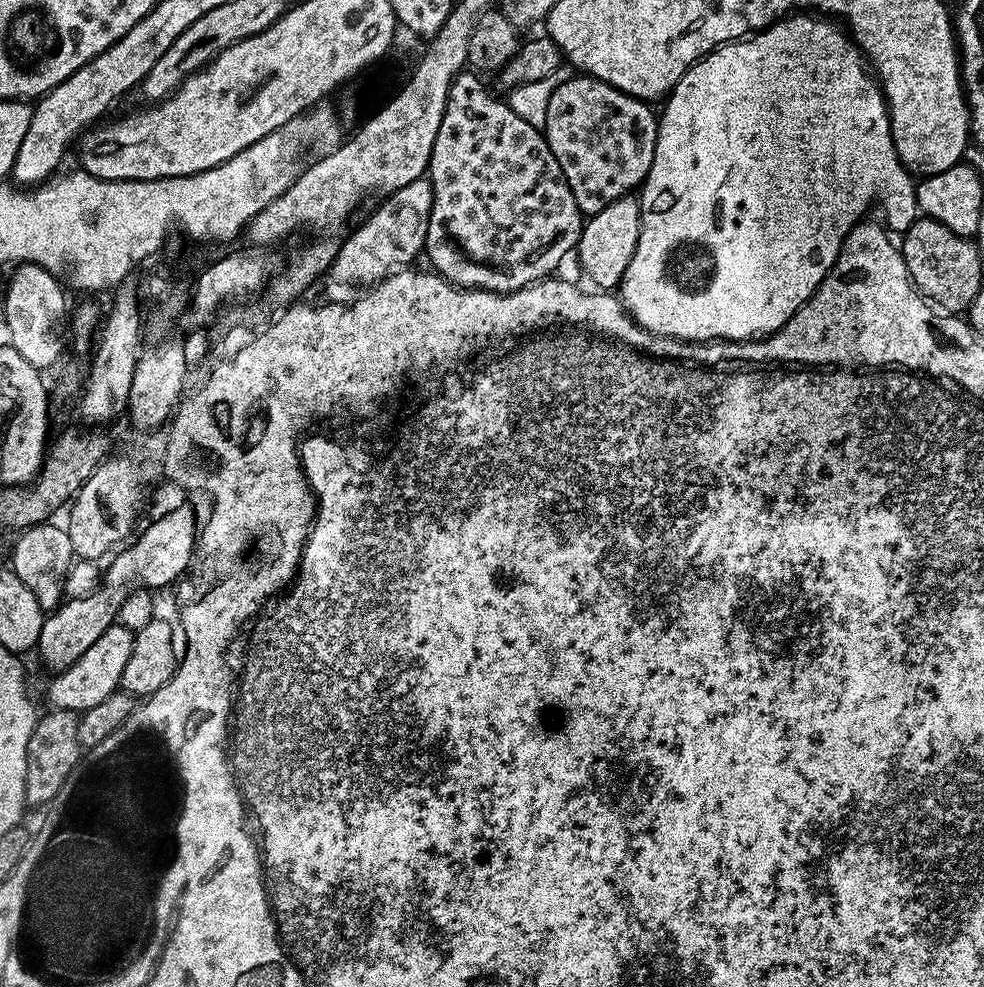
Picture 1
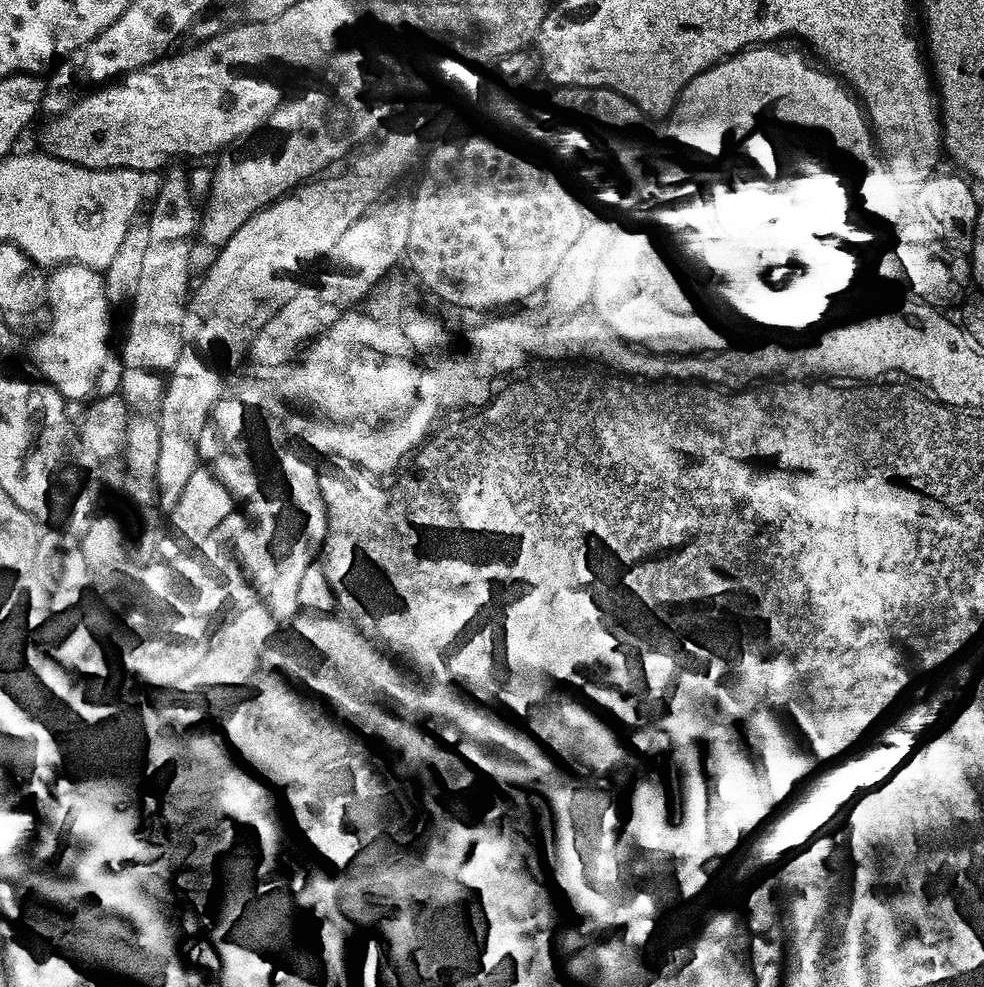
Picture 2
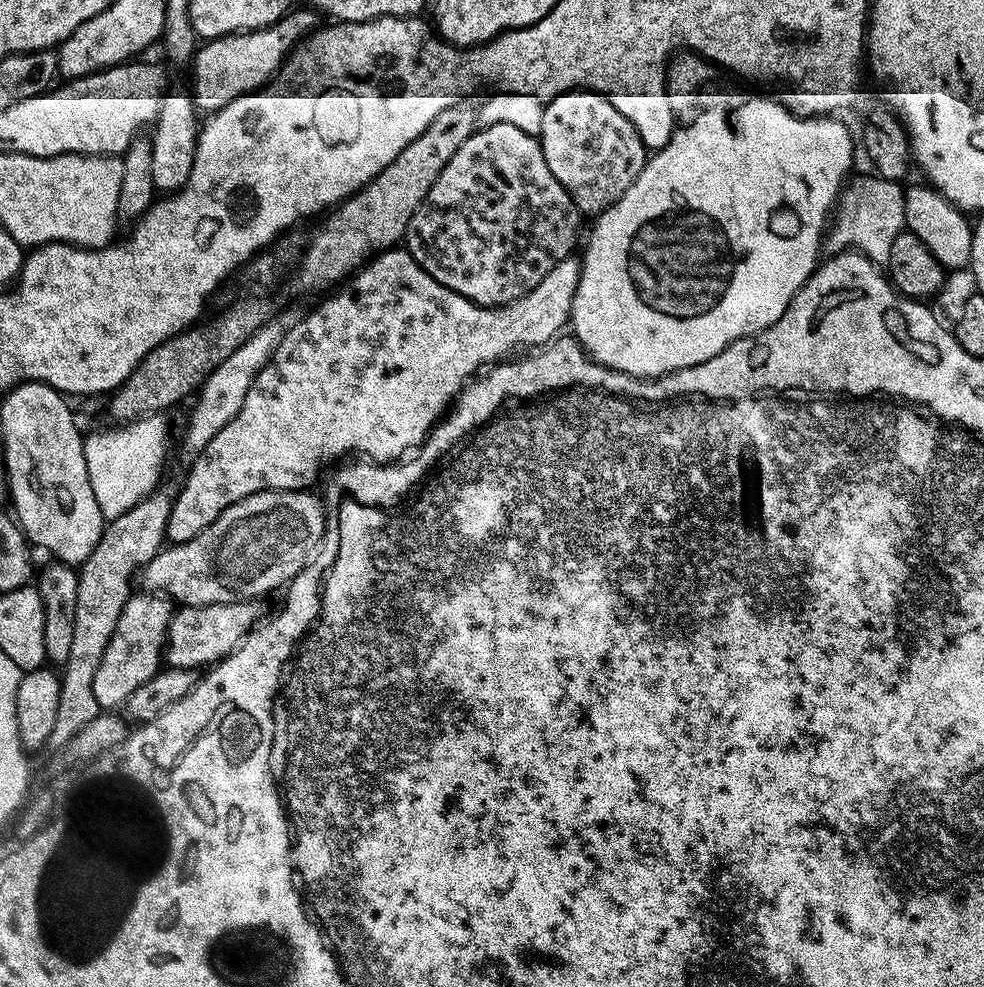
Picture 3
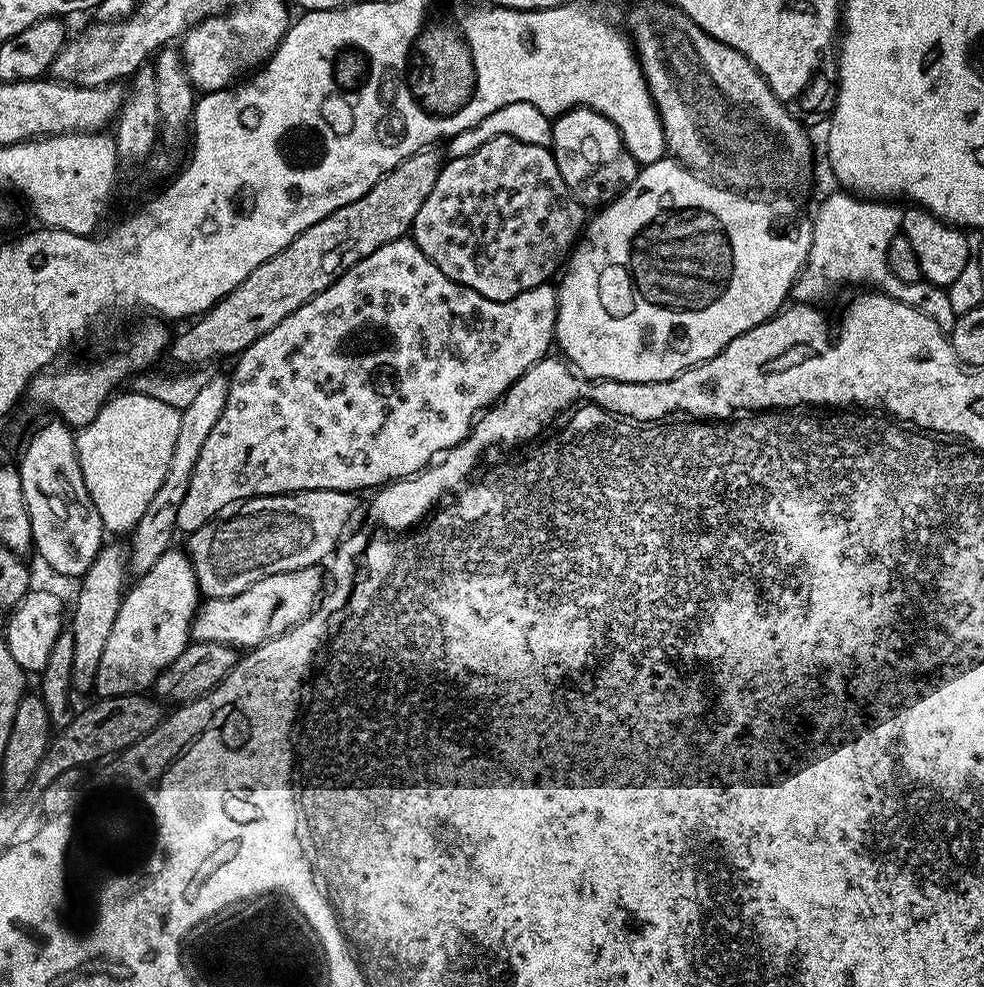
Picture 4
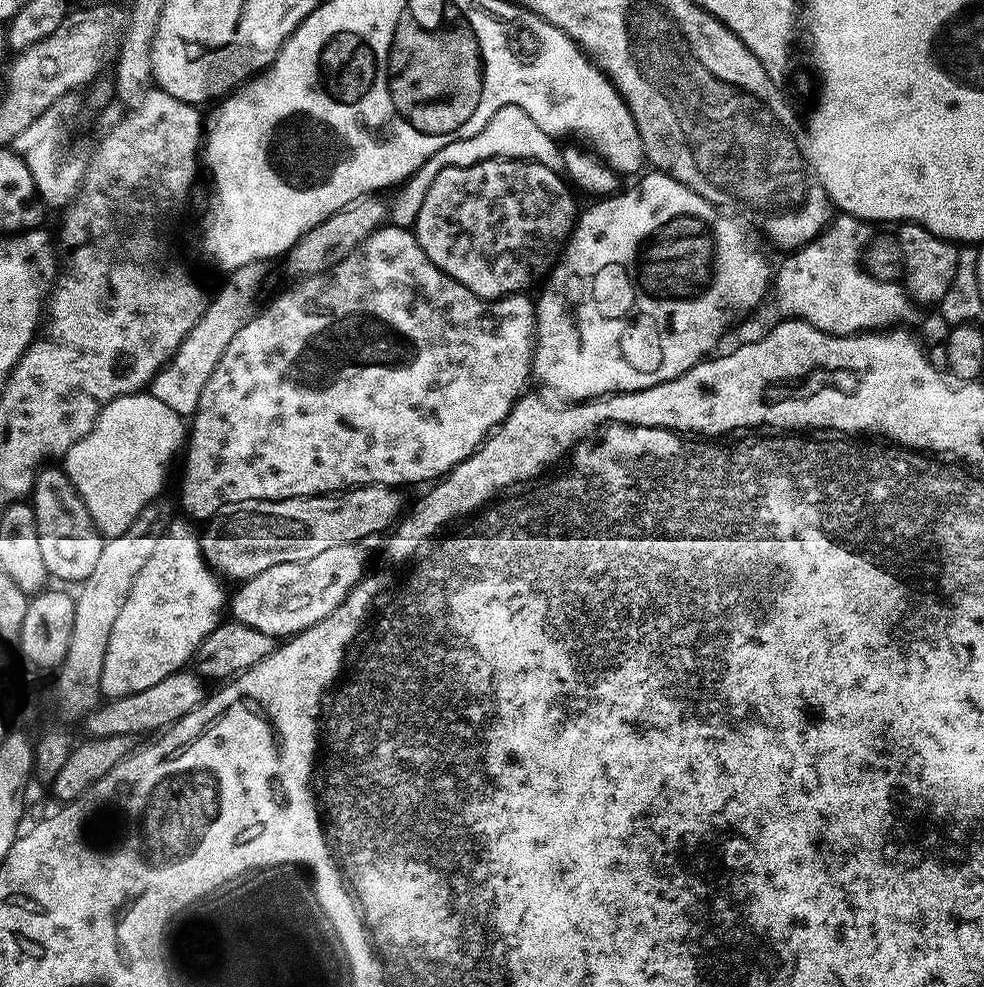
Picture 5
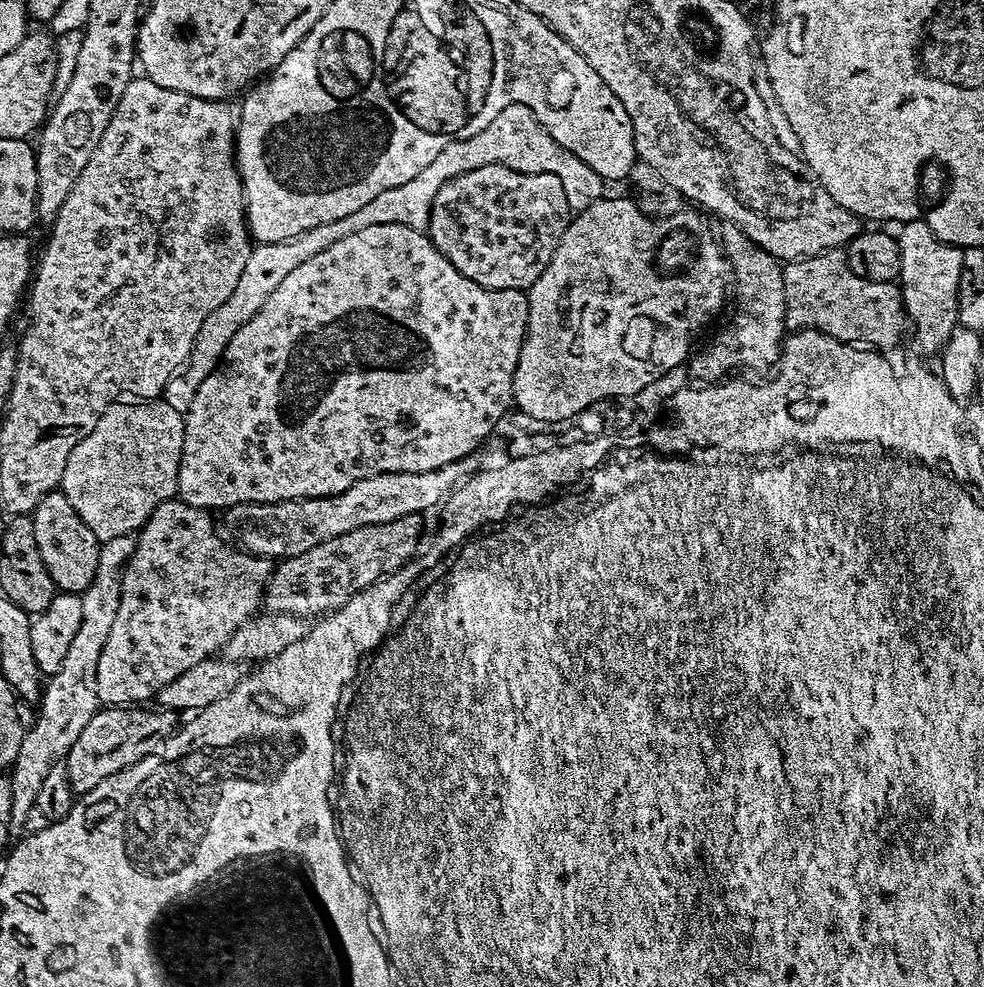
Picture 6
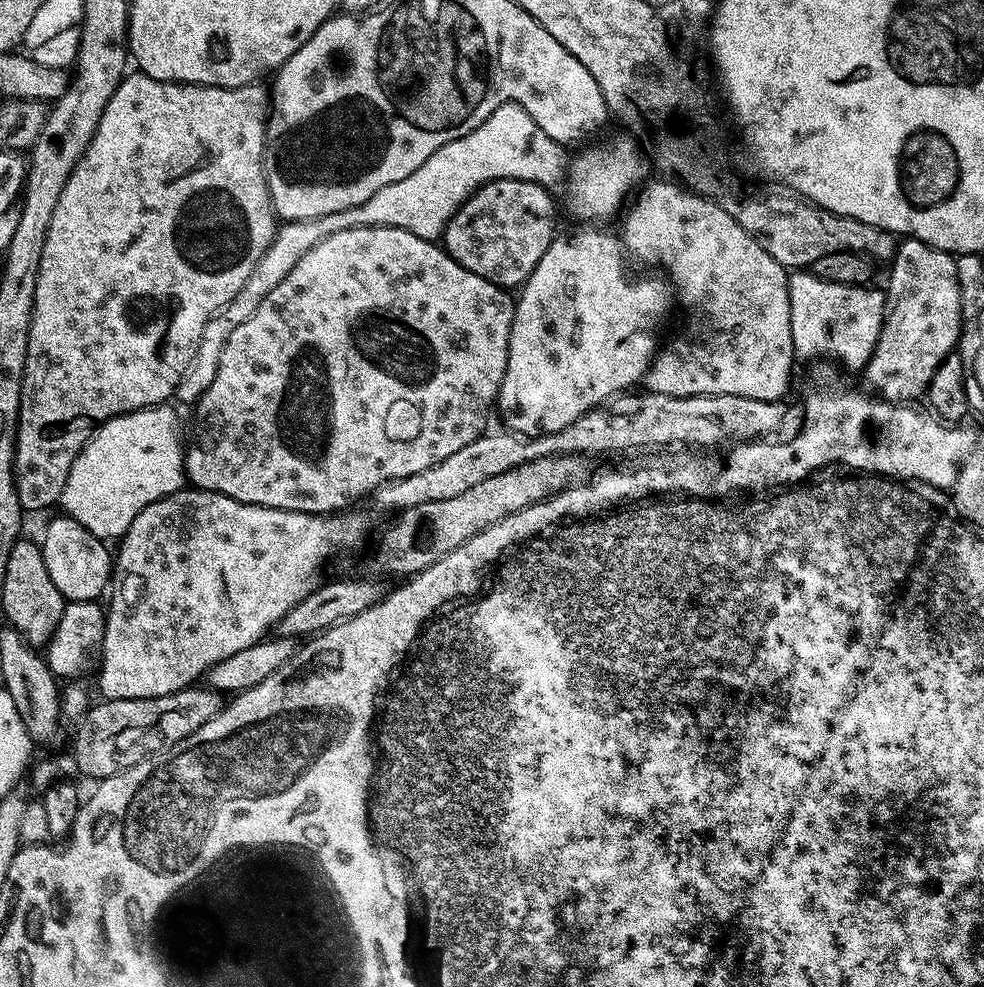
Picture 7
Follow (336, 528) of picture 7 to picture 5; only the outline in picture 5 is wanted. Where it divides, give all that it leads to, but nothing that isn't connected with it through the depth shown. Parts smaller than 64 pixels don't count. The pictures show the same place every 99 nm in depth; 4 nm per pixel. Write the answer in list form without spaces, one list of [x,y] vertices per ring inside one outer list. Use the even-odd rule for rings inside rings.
[[[180,520],[157,535],[150,558],[146,558],[142,570],[138,570],[138,578],[134,578],[134,586],[130,586],[126,606],[122,606],[118,618],[114,618],[114,630],[110,630],[100,678],[100,691],[105,697],[138,694],[162,682],[162,678],[181,671],[187,665],[184,663],[195,657],[198,646],[202,646],[204,639],[222,623],[223,616],[220,615],[226,612],[226,594],[224,598],[221,577],[204,560],[197,529],[192,529],[191,523]]]

